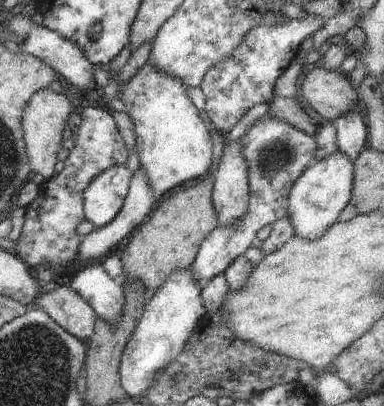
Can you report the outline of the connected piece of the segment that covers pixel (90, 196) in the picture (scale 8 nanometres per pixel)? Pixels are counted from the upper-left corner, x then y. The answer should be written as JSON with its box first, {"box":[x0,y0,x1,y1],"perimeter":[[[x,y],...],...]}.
{"box":[85,166,131,228],"perimeter":[[[117,166],[100,175],[85,194],[86,213],[96,228],[107,227],[123,211],[130,194],[131,169]]]}

